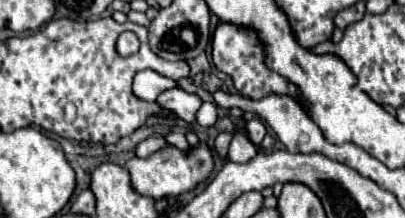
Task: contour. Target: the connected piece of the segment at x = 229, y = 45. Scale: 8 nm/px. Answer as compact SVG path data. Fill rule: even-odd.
M221 23L213 33L213 63L227 75L231 75L237 91L249 99L261 99L269 93L283 93L297 99L297 89L293 83L269 71L263 63L263 51L257 43L257 35L251 29L239 29L229 23Z

